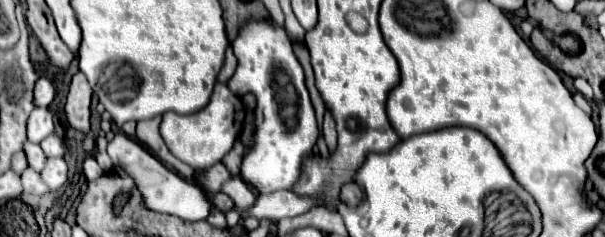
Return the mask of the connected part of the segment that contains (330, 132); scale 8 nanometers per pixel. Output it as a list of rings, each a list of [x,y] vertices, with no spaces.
[[[326,113],[326,117],[324,117],[324,129],[322,131],[324,131],[324,139],[326,139],[328,149],[334,153],[336,147],[338,147],[338,141],[336,141],[335,121],[332,121],[330,113]]]

